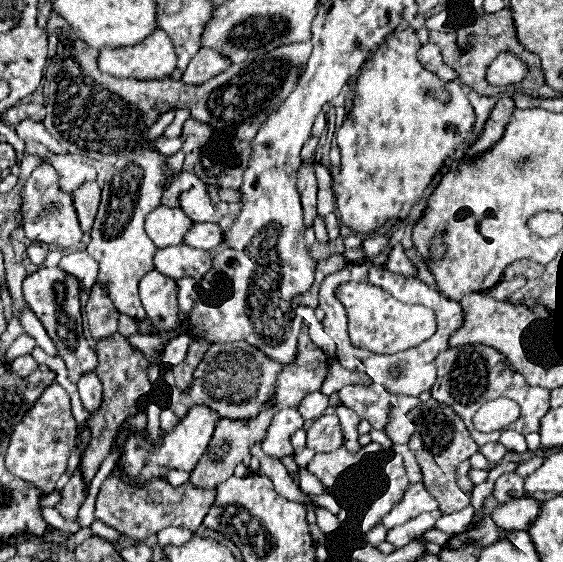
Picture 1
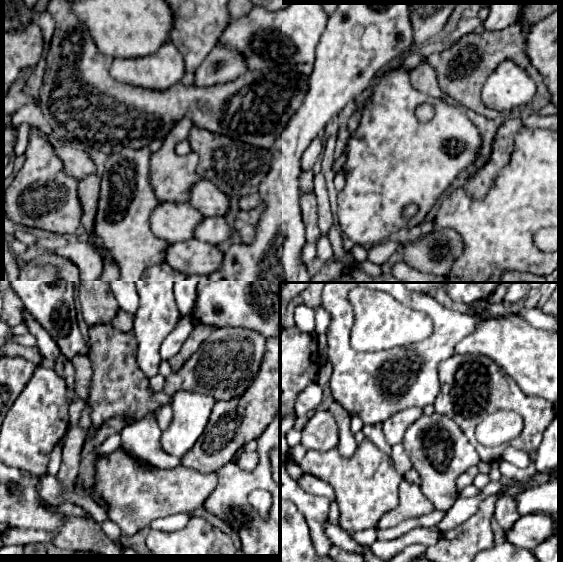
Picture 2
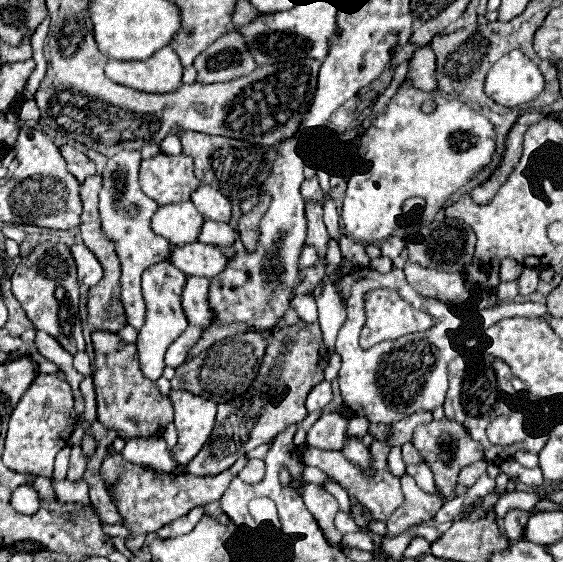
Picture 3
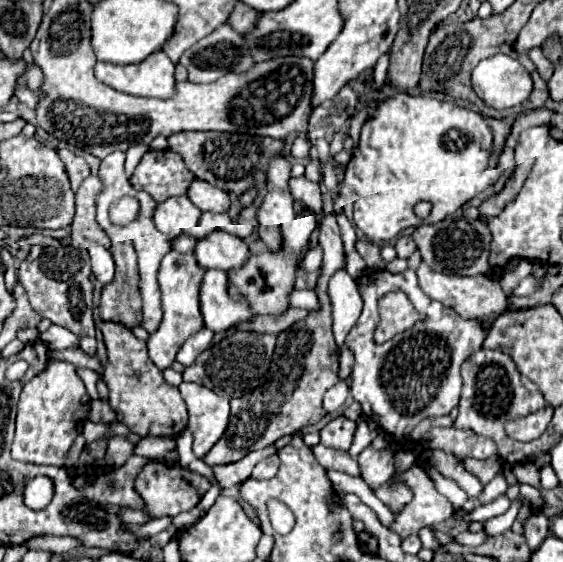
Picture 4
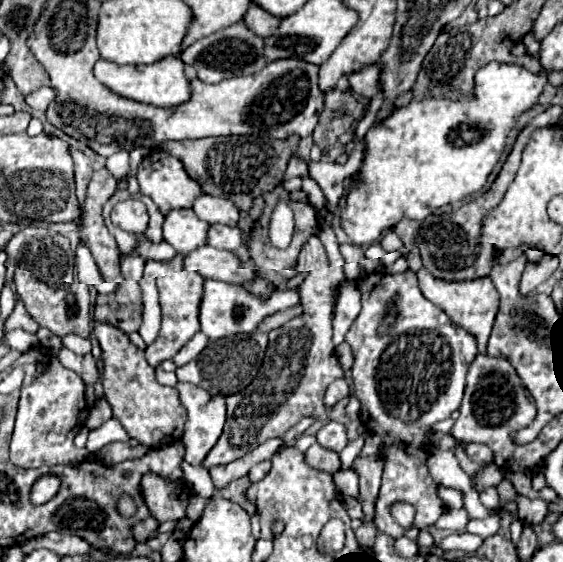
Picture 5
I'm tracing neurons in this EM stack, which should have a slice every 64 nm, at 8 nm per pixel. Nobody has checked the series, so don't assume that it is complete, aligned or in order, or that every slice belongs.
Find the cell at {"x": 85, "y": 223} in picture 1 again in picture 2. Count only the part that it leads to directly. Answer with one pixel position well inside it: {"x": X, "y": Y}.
{"x": 88, "y": 189}

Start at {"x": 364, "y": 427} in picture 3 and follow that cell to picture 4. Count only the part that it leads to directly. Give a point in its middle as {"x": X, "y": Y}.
{"x": 367, "y": 431}

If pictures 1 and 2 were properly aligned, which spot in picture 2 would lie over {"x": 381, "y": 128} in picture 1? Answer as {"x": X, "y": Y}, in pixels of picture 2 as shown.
{"x": 382, "y": 147}

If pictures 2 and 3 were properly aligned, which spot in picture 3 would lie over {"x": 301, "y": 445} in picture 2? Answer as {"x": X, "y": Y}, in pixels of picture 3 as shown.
{"x": 307, "y": 442}

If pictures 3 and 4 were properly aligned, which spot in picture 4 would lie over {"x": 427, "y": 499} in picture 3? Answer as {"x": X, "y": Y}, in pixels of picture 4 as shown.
{"x": 441, "y": 496}

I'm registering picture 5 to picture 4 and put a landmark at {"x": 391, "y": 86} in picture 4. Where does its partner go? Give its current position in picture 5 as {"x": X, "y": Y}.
{"x": 392, "y": 89}

